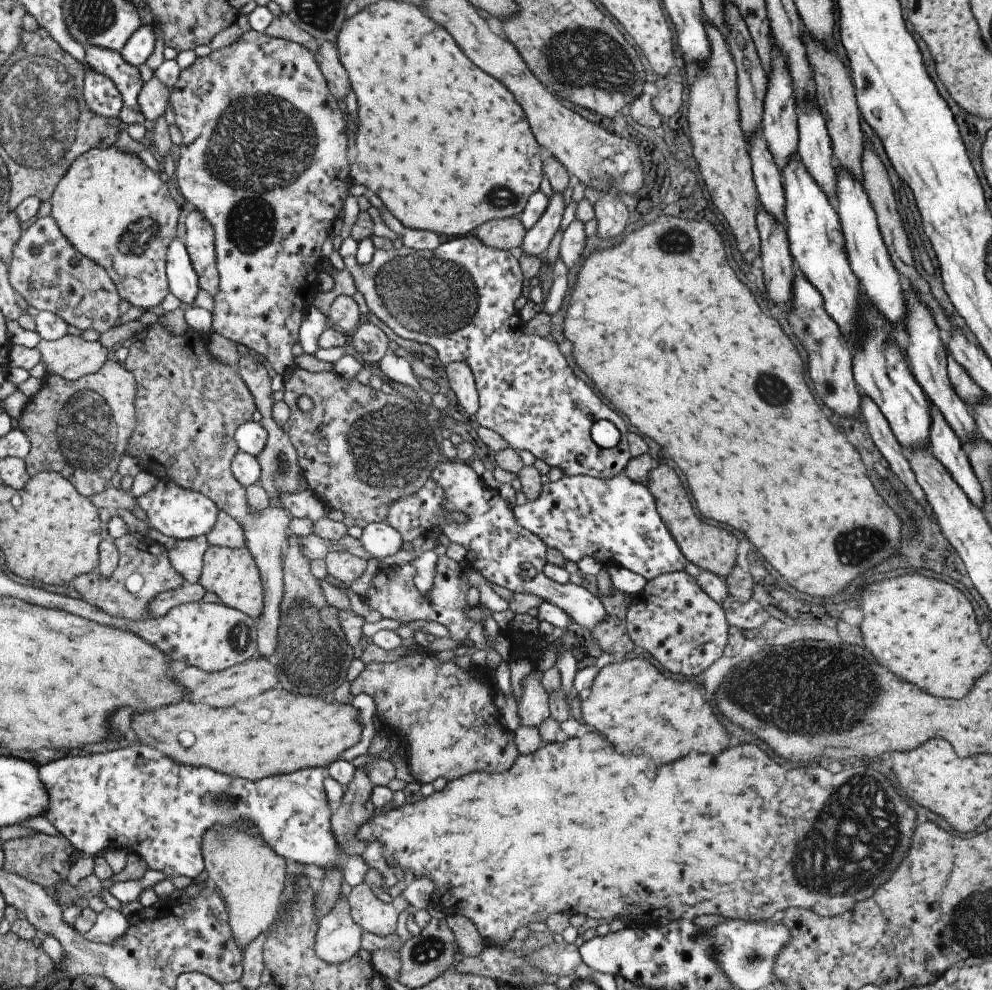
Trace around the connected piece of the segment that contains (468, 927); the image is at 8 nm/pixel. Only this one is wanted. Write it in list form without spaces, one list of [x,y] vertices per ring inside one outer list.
[[[458,914],[449,915],[445,916],[445,922],[453,933],[456,946],[460,948],[463,956],[479,955],[484,949],[486,944],[467,917]]]

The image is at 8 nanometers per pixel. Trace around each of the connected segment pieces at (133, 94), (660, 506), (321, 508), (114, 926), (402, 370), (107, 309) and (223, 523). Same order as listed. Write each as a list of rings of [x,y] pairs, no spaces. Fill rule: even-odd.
[[[87,45],[86,61],[97,72],[111,77],[120,88],[124,98],[124,107],[121,108],[121,114],[116,117],[128,124],[137,124],[145,120],[143,113],[137,106],[143,82],[139,78],[137,67],[125,60],[122,51],[99,45]]]
[[[659,462],[656,468],[648,472],[645,487],[655,501],[657,514],[660,516],[661,522],[673,537],[686,562],[692,562],[701,571],[709,571],[722,578],[726,577],[735,564],[737,538],[723,528],[701,522],[695,516],[677,474],[667,464]]]
[[[312,490],[293,491],[292,493],[281,493],[278,496],[280,506],[283,507],[288,514],[297,518],[309,518],[316,521],[321,517],[325,517],[328,508],[315,495]]]
[[[107,907],[98,914],[95,926],[85,936],[96,943],[117,943],[126,935],[131,921],[119,909]]]
[[[389,351],[378,360],[377,364],[386,380],[393,380],[393,382],[409,386],[416,393],[420,403],[429,406],[430,394],[420,388],[416,376],[411,371],[411,366],[405,362],[405,357],[395,356],[393,352]]]
[[[52,214],[37,218],[24,230],[9,268],[13,288],[39,311],[54,312],[82,331],[91,328],[100,334],[120,322],[121,295],[116,281],[108,270],[69,242]]]
[[[219,509],[216,521],[205,538],[209,545],[239,549],[243,544],[244,530],[232,516]]]

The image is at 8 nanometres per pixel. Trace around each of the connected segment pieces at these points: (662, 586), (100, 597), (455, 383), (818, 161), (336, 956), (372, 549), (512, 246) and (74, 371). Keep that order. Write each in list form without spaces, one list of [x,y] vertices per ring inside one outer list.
[[[685,571],[656,576],[631,598],[624,614],[629,638],[671,674],[697,676],[723,655],[729,628],[723,609]]]
[[[127,533],[114,539],[120,550],[120,561],[110,577],[103,576],[99,570],[78,576],[73,580],[74,588],[82,598],[114,617],[131,620],[145,618],[149,604],[155,596],[180,587],[185,581],[167,559],[167,550],[163,546],[152,544],[149,540],[137,540],[134,533]]]
[[[453,361],[443,366],[451,392],[456,403],[469,414],[478,407],[478,396],[471,369],[461,361]]]
[[[806,99],[805,105],[796,108],[798,126],[797,160],[805,167],[815,184],[826,194],[830,202],[835,200],[836,166],[825,123],[817,106]]]
[[[338,898],[328,914],[318,920],[313,946],[317,958],[334,965],[355,957],[362,947],[362,932],[351,920],[348,902]]]
[[[369,523],[362,528],[362,547],[374,558],[395,554],[401,548],[401,535],[387,523]]]
[[[517,216],[489,219],[476,228],[475,236],[485,246],[516,253],[526,233]]]
[[[67,334],[56,341],[43,339],[37,347],[47,374],[61,375],[70,381],[98,373],[109,361],[109,349],[101,342],[85,340],[81,335]]]

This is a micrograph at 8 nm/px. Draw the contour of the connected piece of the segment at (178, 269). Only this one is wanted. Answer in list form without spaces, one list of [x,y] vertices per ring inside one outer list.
[[[176,238],[173,239],[167,249],[167,264],[165,274],[169,282],[169,292],[176,296],[180,302],[193,305],[193,298],[197,294],[197,277],[194,268],[191,268],[191,258],[187,258],[187,248]]]

